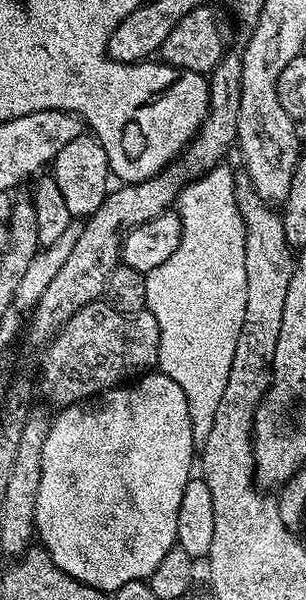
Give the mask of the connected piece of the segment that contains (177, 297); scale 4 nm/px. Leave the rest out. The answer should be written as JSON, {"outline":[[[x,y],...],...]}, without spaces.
{"outline":[[[226,164],[216,166],[198,181],[183,185],[182,193],[176,199],[176,213],[182,222],[180,244],[176,252],[160,264],[160,268],[152,268],[152,272],[146,275],[146,310],[156,316],[156,324],[160,324],[157,369],[176,380],[184,391],[188,400],[188,416],[192,420],[192,436],[198,444],[208,440],[208,432],[212,432],[212,420],[216,416],[216,408],[220,408],[224,384],[228,384],[228,368],[232,368],[232,352],[236,352],[236,336],[240,336],[246,303],[246,225],[236,204],[236,174],[228,167]]]}

